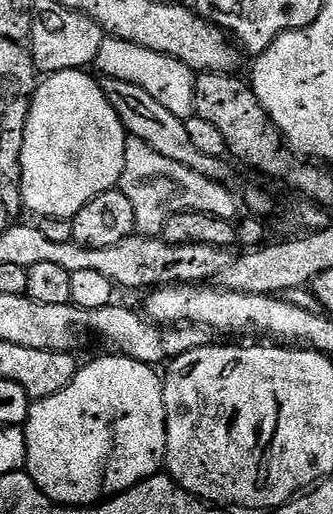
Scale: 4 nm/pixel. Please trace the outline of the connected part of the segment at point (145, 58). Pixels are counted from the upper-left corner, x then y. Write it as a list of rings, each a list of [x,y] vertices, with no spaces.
[[[104,36],[101,51],[97,51],[95,56],[94,68],[100,69],[103,77],[116,77],[141,87],[141,91],[149,91],[149,95],[153,95],[153,99],[157,99],[157,103],[164,105],[167,110],[173,111],[173,115],[184,119],[195,116],[196,74],[188,65],[169,55],[149,51],[137,43]]]

